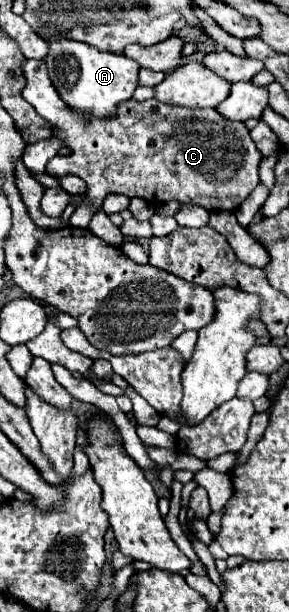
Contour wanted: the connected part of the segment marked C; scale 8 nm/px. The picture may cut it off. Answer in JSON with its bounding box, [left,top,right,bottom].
[23,59,261,227]

